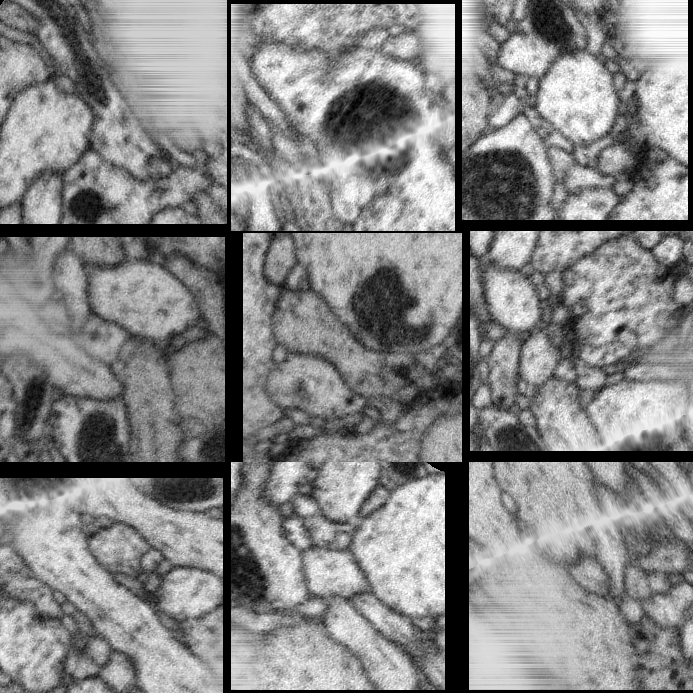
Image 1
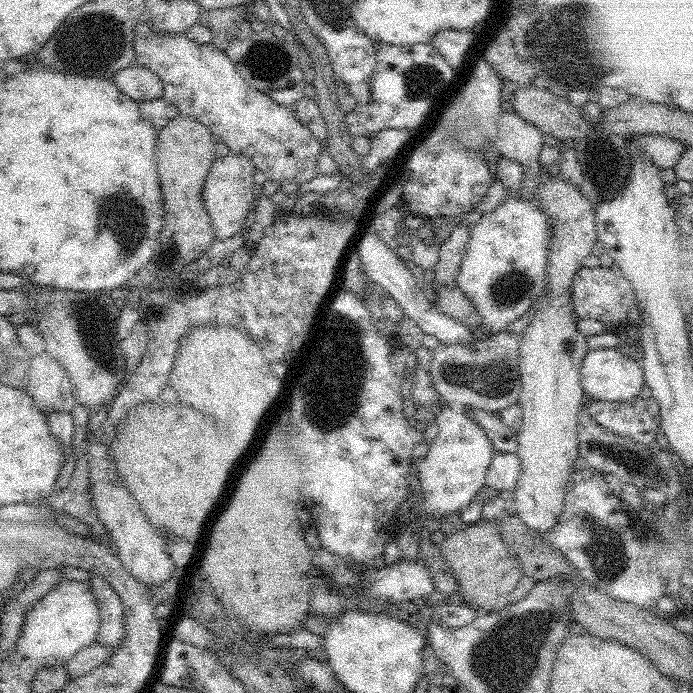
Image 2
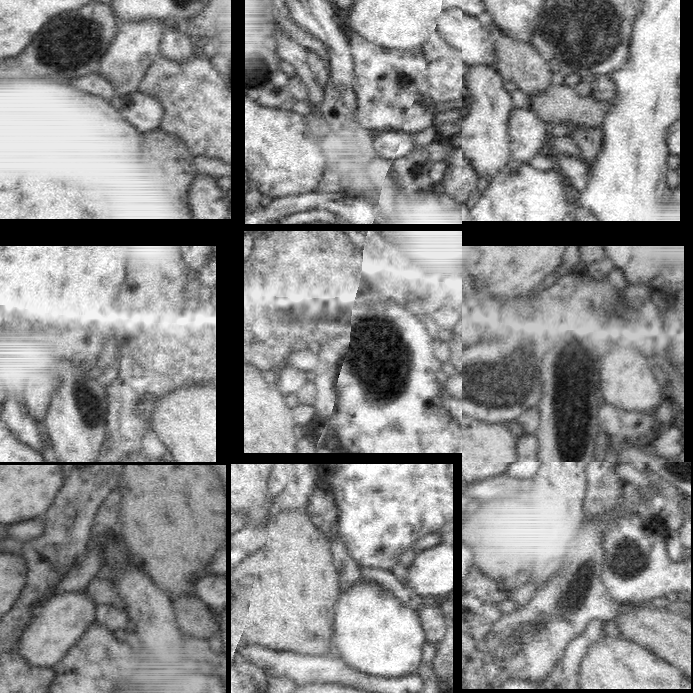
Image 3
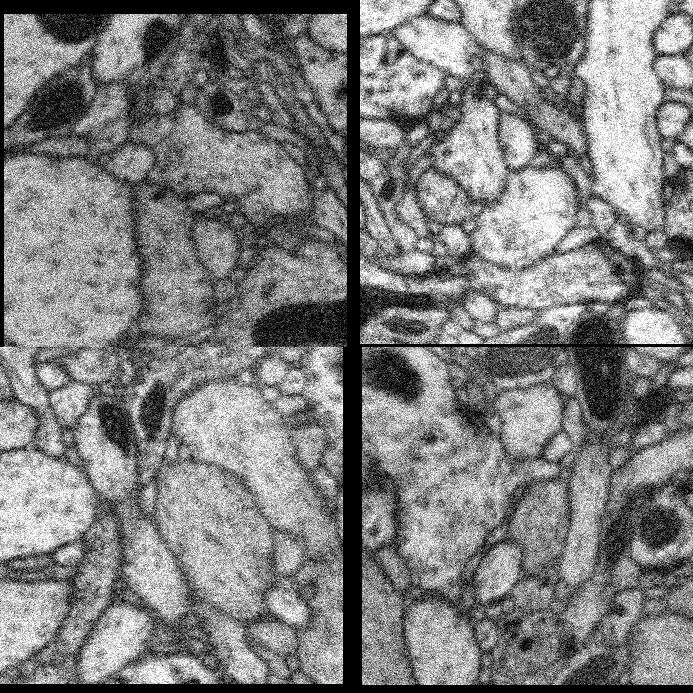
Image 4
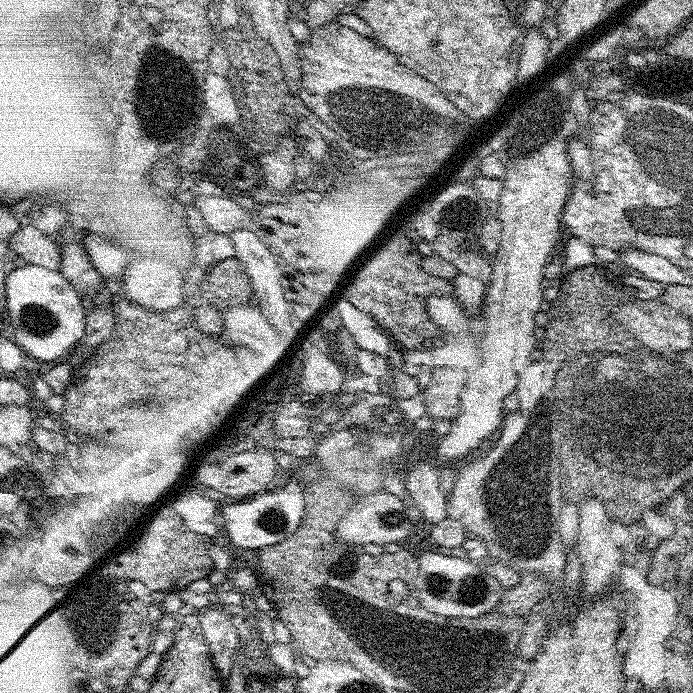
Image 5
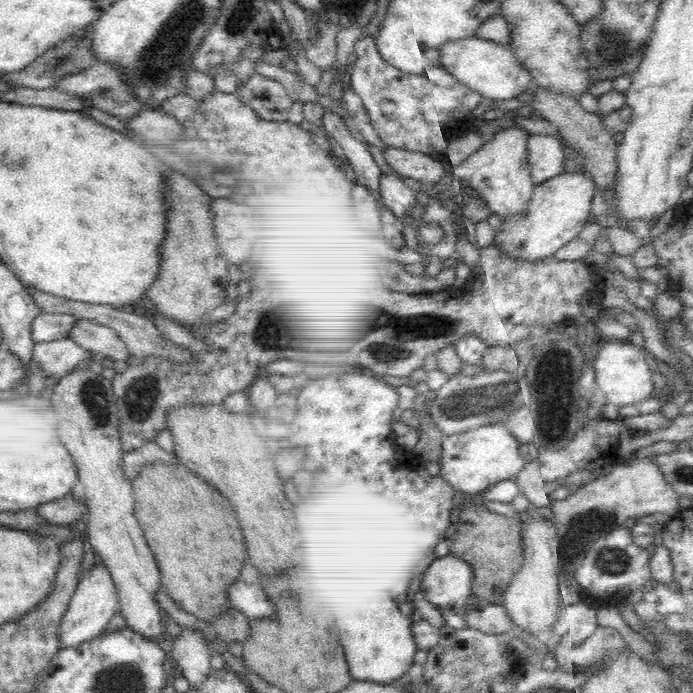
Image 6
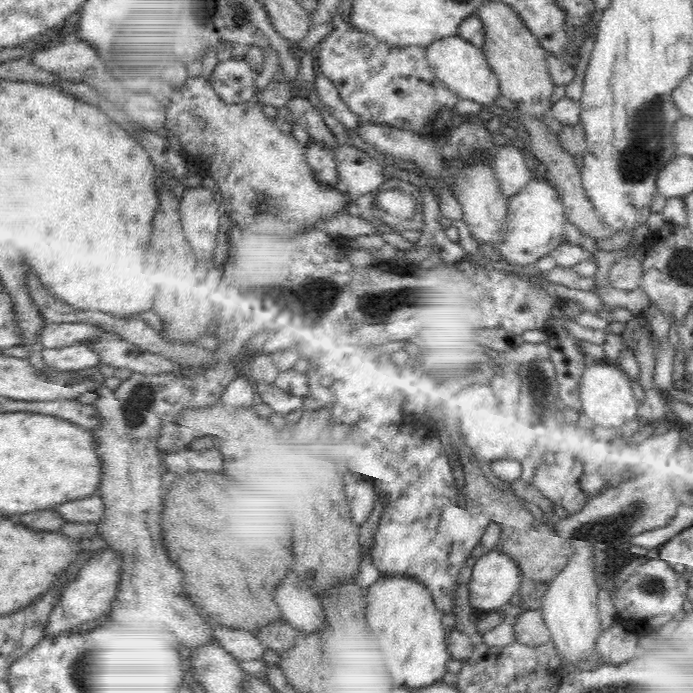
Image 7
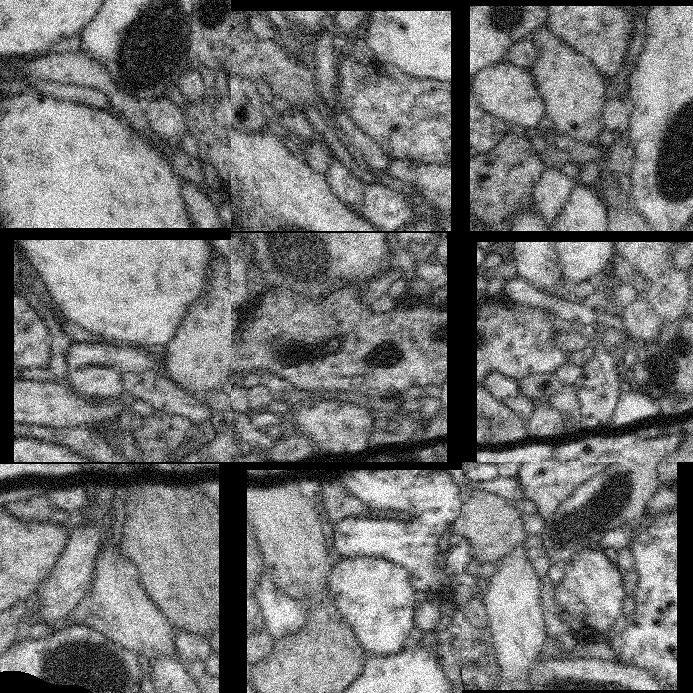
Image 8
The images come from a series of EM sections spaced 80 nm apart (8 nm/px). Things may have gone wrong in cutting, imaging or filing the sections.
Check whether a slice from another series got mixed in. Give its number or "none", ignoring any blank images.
5

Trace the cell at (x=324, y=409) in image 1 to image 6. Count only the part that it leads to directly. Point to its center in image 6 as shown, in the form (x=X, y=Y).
(x=237, y=229)

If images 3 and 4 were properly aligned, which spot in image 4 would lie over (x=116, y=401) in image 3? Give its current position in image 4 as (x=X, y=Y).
(x=133, y=402)

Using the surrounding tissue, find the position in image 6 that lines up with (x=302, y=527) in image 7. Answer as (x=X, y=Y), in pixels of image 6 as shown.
(x=257, y=536)

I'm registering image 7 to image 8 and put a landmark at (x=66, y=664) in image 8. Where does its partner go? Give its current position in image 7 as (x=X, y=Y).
(x=91, y=667)

